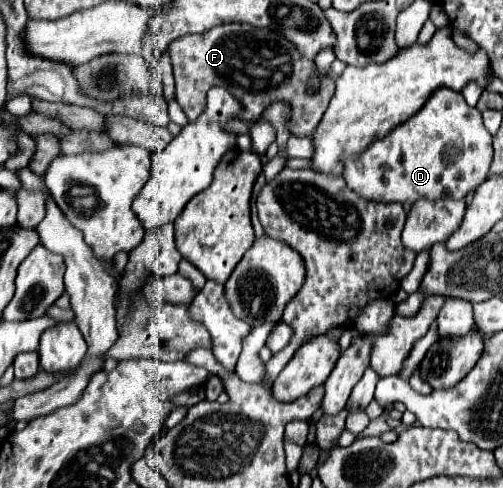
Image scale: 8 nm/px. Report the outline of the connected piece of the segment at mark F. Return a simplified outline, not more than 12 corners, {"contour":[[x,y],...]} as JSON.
{"contour":[[248,23],[216,25],[168,45],[176,101],[190,121],[222,85],[258,119],[292,105],[308,137],[335,80],[286,37]]}

